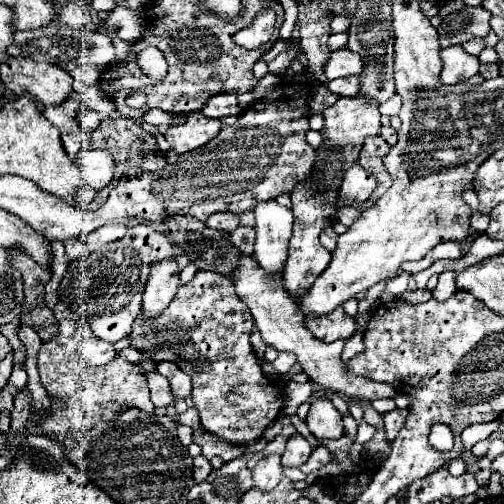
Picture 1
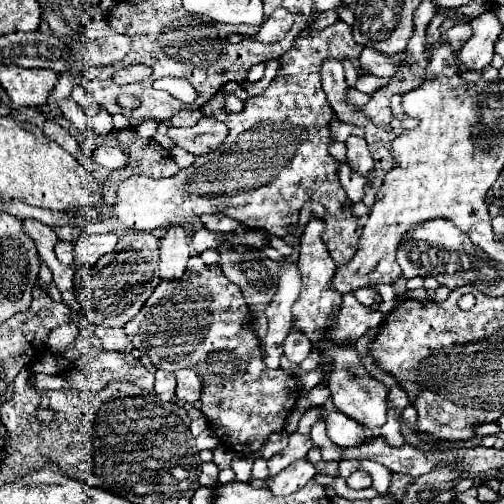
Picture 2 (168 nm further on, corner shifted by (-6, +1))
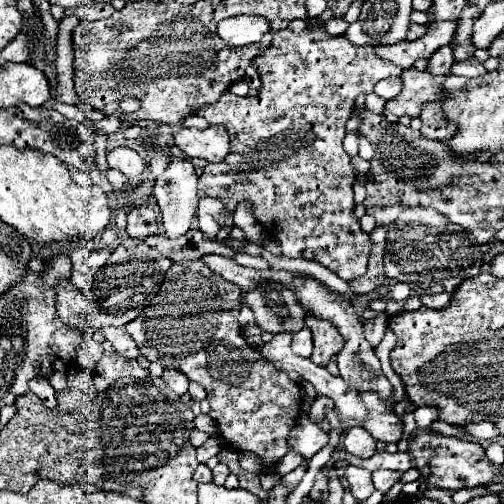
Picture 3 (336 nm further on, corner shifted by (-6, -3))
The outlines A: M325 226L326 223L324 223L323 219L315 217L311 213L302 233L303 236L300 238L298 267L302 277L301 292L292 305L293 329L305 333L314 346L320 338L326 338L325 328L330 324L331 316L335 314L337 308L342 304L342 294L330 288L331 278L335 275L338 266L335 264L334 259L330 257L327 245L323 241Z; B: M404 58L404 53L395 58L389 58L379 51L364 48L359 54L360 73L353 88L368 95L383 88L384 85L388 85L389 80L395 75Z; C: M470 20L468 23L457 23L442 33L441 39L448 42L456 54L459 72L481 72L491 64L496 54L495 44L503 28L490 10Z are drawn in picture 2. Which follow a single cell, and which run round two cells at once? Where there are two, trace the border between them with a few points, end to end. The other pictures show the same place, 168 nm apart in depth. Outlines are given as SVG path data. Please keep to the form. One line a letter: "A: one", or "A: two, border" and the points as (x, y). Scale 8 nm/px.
A: one
B: two, border (360, 73), (370, 73), (389, 79)
C: two, border (470, 21), (473, 31), (455, 53)

